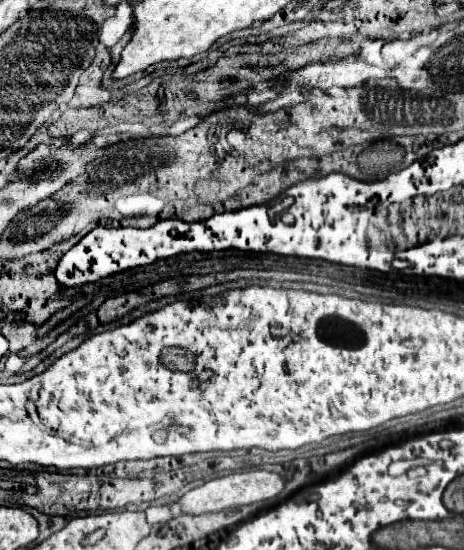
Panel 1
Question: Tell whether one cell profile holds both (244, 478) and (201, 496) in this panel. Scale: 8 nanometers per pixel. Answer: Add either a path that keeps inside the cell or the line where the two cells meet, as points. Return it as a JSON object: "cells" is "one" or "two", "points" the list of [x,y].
{"cells":"one","points":[[223,486]]}

